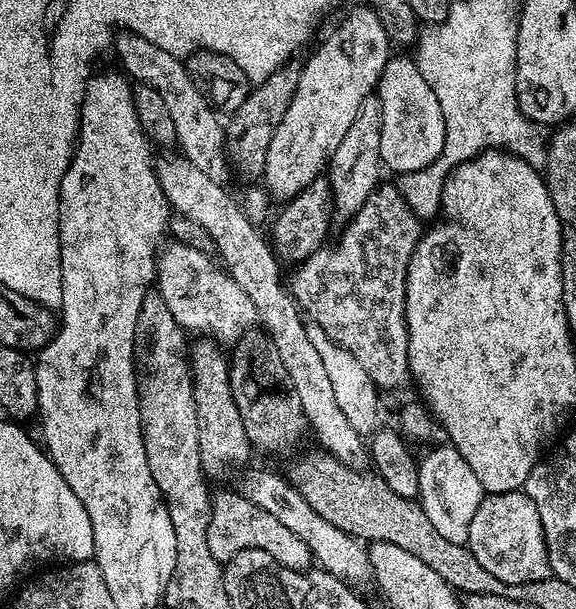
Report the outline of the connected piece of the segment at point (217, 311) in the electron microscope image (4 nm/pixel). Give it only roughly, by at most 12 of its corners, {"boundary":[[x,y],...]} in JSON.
{"boundary":[[207,252],[156,255],[156,294],[183,332],[225,345],[258,323]]}

